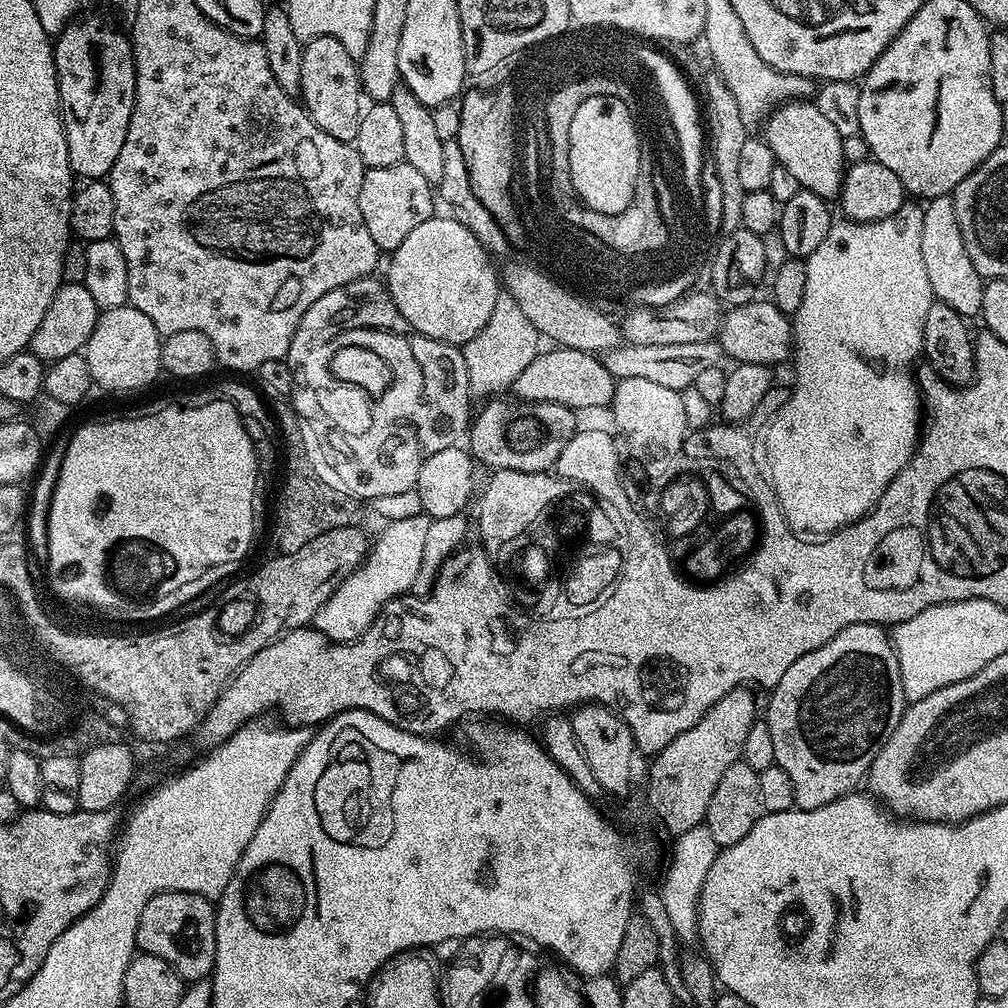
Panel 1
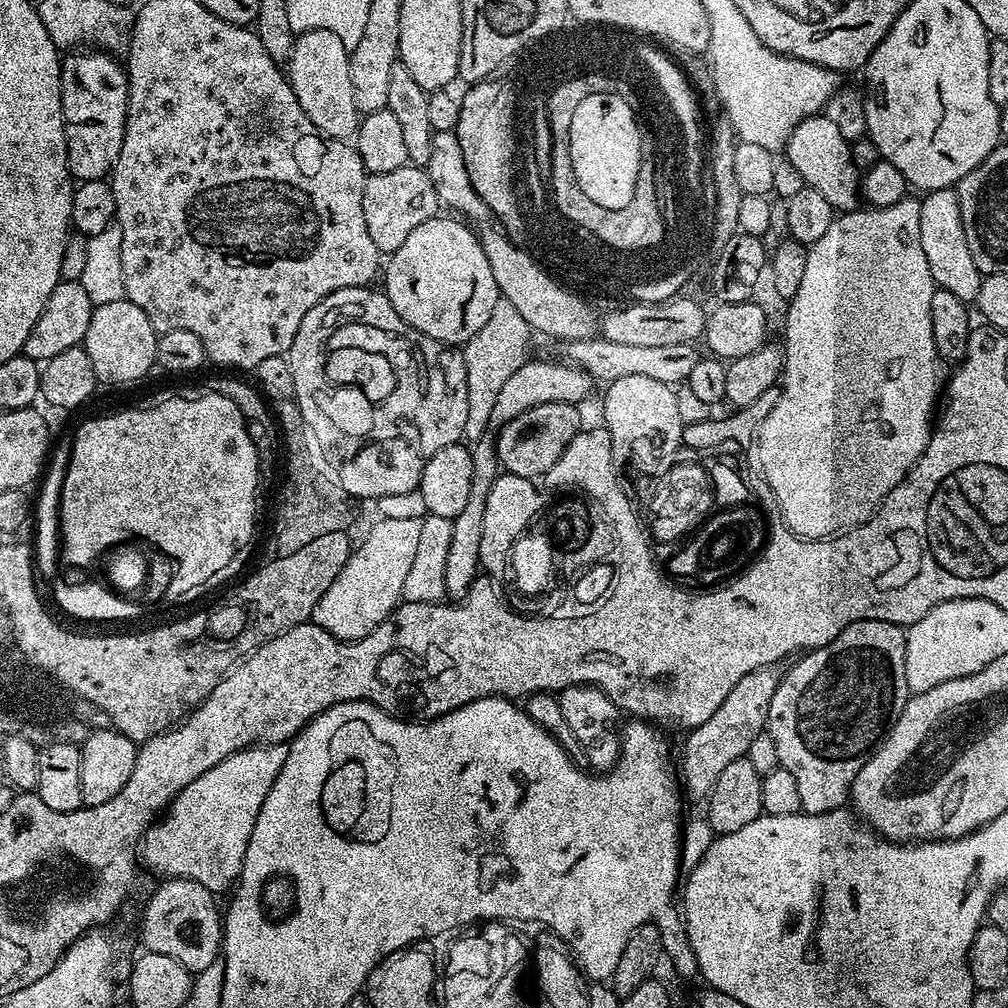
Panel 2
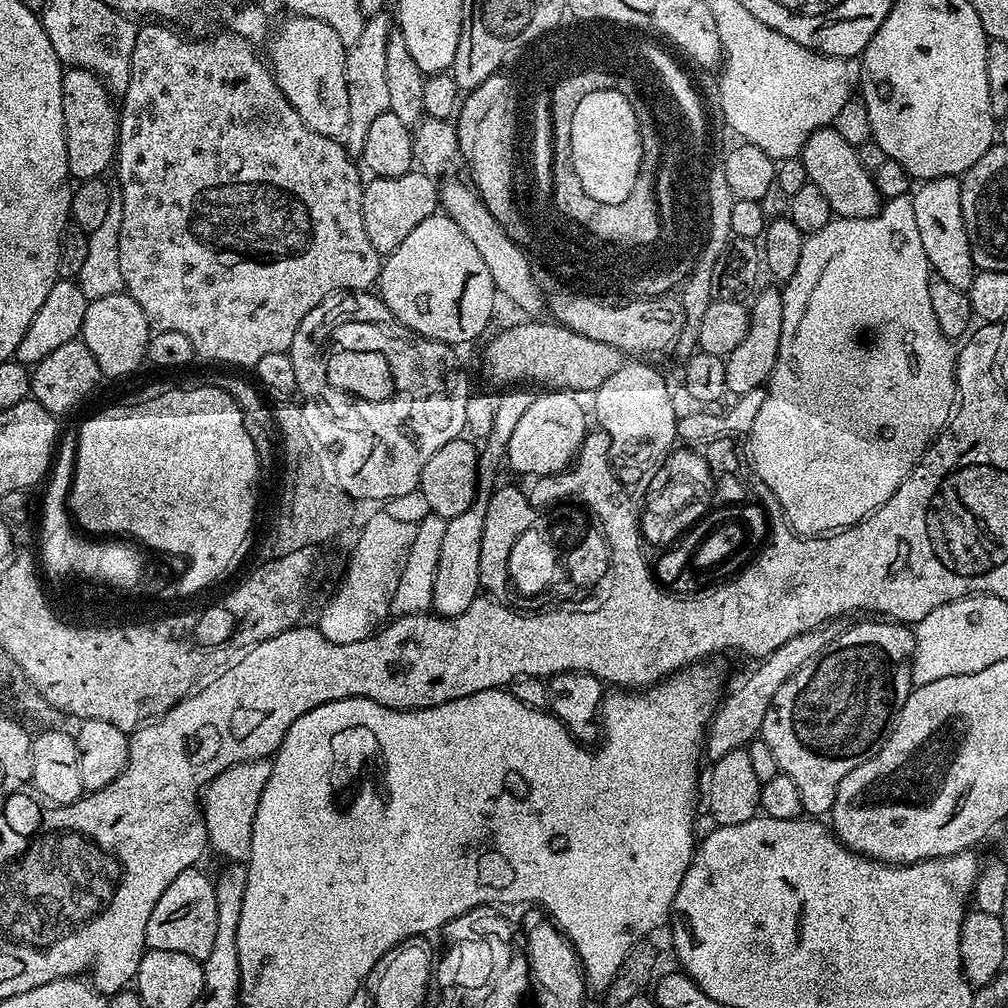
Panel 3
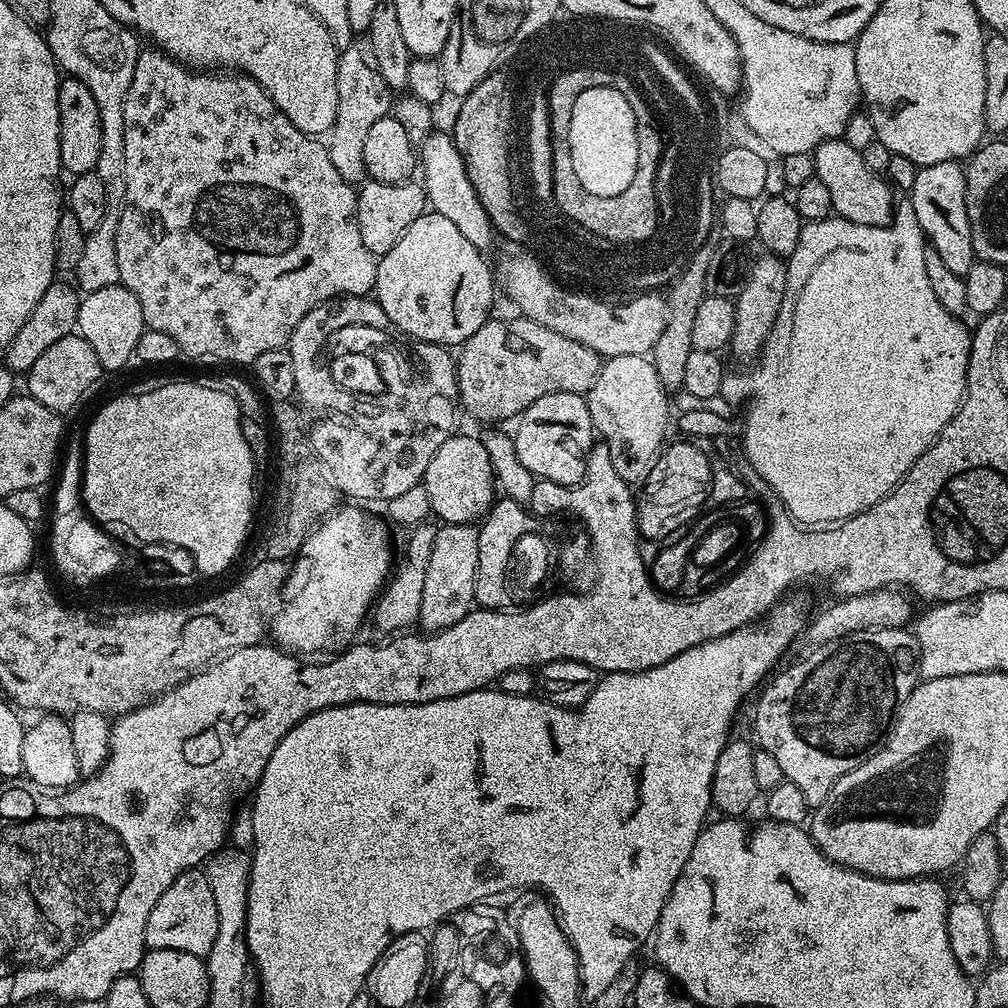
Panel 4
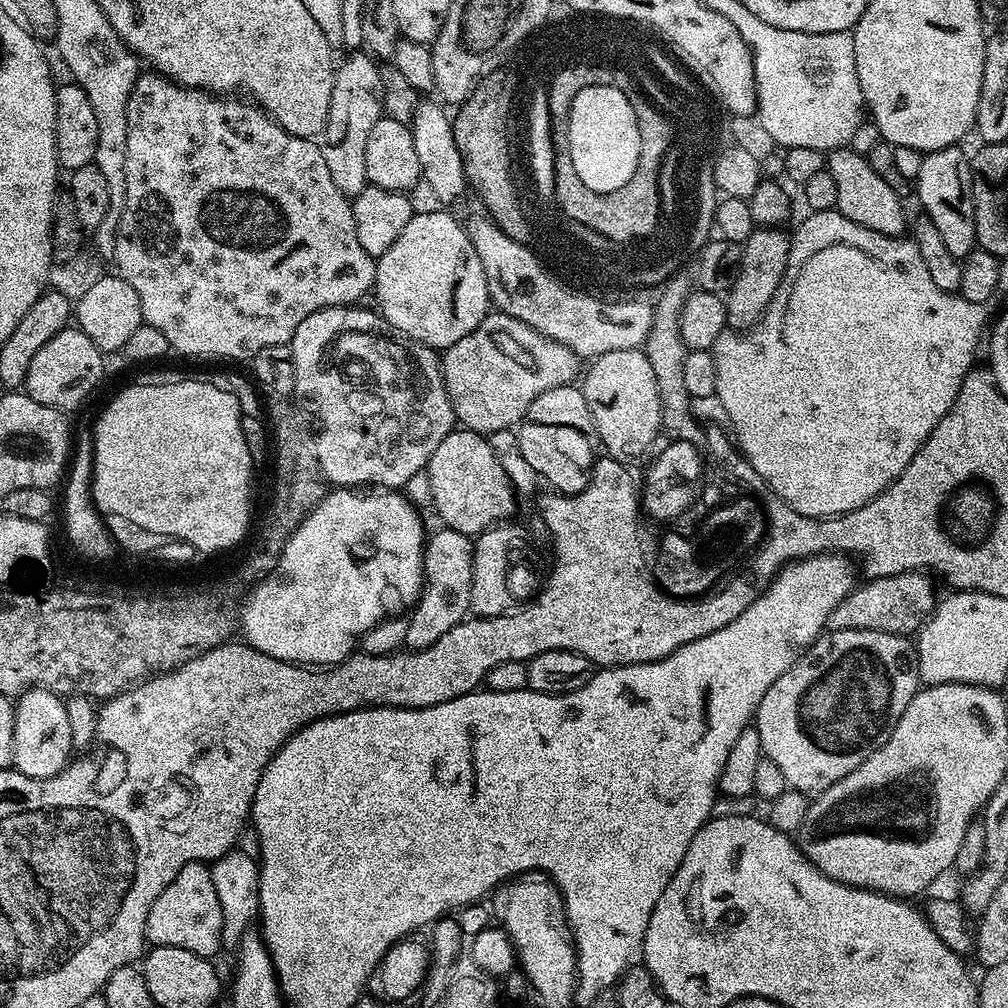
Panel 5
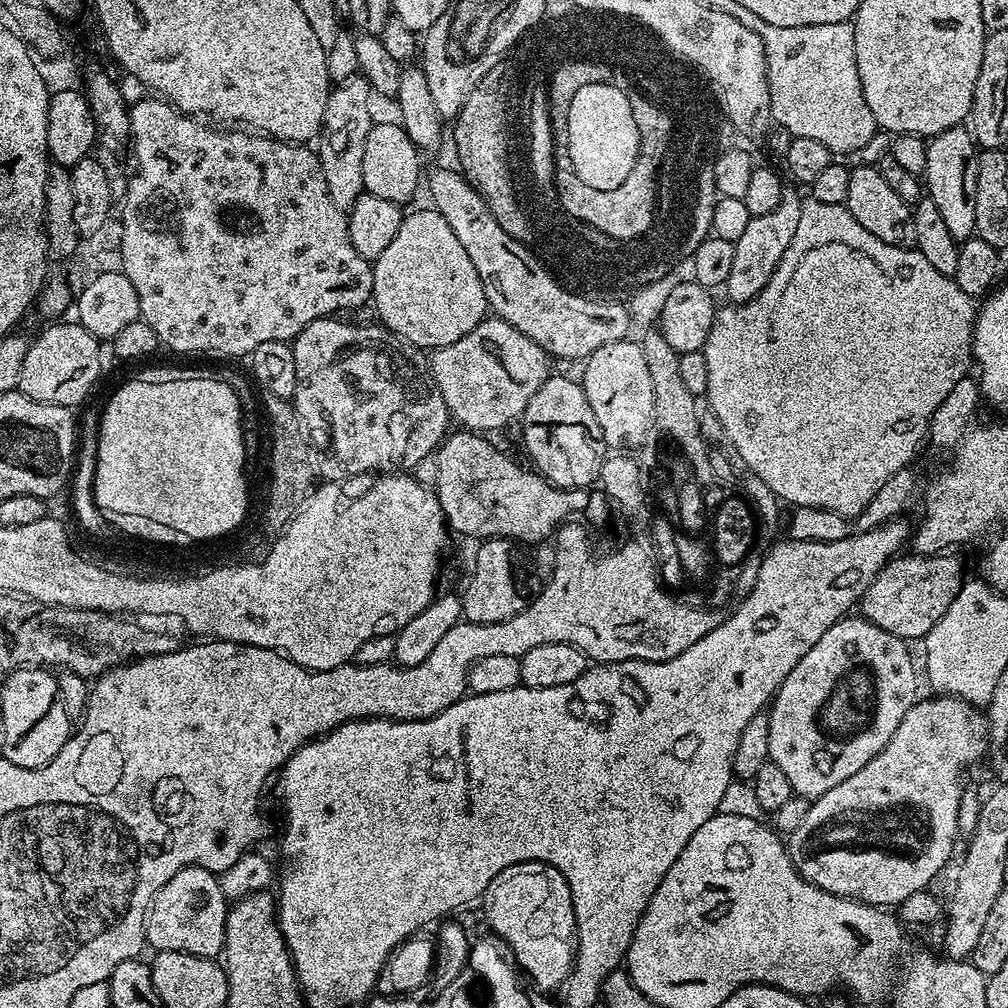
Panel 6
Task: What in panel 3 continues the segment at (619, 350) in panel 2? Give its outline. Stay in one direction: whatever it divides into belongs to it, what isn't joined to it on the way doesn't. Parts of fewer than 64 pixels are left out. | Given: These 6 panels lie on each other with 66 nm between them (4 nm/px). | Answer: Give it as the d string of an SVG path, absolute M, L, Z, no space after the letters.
M547 322L548 324L516 324L505 332L500 332L484 348L484 370L492 384L500 386L533 386L544 384L548 390L567 390L573 394L580 392L595 393L596 389L626 363L625 353L614 346L606 346L606 342L594 342L594 338L586 338L562 324Z

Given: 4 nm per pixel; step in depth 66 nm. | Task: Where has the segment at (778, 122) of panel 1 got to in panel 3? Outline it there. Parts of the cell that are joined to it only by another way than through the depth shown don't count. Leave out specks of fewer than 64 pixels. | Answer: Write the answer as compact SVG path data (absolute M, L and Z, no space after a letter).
M834 127L819 128L810 134L799 158L806 166L808 182L826 194L826 202L830 202L833 213L839 219L870 218L880 213L882 197L876 188L873 173L864 169L860 163L857 145L846 142Z

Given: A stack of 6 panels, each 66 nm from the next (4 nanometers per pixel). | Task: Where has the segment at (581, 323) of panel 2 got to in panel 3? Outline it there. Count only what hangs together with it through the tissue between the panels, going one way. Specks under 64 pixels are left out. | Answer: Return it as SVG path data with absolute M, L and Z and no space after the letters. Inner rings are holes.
M467 183L464 184L443 184L438 188L438 204L443 215L451 218L470 238L470 242L476 249L478 255L482 257L482 262L486 262L486 270L490 270L490 278L494 282L497 293L504 296L512 304L517 304L524 312L540 312L544 304L540 301L540 284L536 281L536 276L532 273L533 261L529 253L524 251L494 222L490 210L482 202L482 198L476 195L475 191ZM465 184L465 185L464 185ZM529 260L529 261L528 261Z

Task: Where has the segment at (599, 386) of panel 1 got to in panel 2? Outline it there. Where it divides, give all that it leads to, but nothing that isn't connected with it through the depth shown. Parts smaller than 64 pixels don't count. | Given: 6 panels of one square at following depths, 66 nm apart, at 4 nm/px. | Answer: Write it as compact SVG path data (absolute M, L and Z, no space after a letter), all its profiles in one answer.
M528 358L510 378L502 385L502 390L495 399L494 410L490 413L488 431L474 441L470 451L472 454L472 485L470 498L466 498L466 506L452 517L454 531L450 537L450 550L446 553L446 582L444 591L453 601L464 599L470 586L481 571L478 558L478 546L482 542L482 518L486 511L486 498L490 495L490 486L494 486L497 476L501 475L500 459L496 457L496 437L508 423L518 414L543 404L575 404L579 405L592 392L594 381L588 373L583 372L571 362L555 364L552 360L534 360Z

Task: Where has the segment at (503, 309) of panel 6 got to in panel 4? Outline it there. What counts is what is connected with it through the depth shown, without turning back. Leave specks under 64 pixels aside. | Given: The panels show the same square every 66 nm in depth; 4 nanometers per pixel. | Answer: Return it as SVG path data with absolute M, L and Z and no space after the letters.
M522 255L508 256L494 268L494 280L499 291L501 288L516 303L520 311L517 313L521 317L538 322L550 330L558 330L558 334L574 338L574 342L582 342L582 346L590 346L590 350L602 358L648 356L662 330L666 330L668 302L663 295L637 295L630 308L611 310L587 300L580 292L569 291L563 283L549 275L545 265L535 255Z

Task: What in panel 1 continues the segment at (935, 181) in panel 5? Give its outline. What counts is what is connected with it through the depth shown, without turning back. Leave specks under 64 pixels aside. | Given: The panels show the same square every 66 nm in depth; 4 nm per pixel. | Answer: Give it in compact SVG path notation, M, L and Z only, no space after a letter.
M951 195L929 200L923 205L923 209L922 263L926 266L926 278L930 278L933 297L946 302L965 318L979 317L982 310L982 290L986 281L978 274L978 270L974 270L970 254L966 254L966 242L962 242L962 230L958 226L958 214L954 214Z

